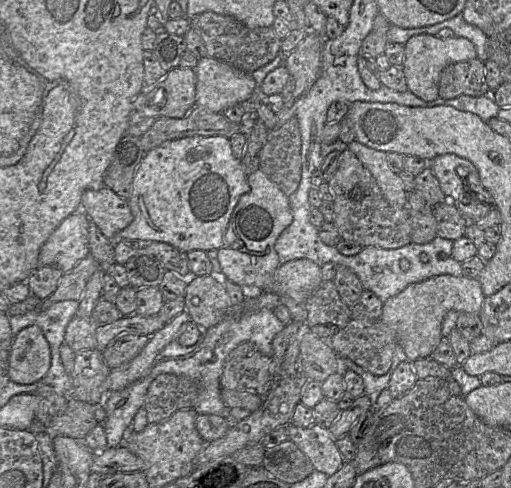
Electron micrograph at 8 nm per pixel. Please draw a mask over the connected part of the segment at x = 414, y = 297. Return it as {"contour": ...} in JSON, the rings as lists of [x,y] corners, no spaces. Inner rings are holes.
{"contour":[[[440,275],[431,277],[425,281],[413,283],[407,286],[399,294],[389,298],[383,303],[381,321],[391,328],[397,337],[398,344],[403,348],[408,361],[430,357],[442,338],[442,323],[445,315],[451,311],[480,314],[486,296],[477,279],[470,279],[452,275]]]}

